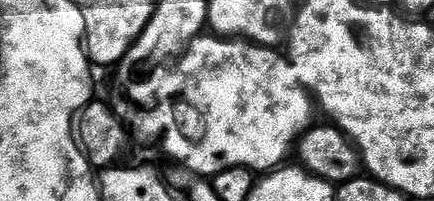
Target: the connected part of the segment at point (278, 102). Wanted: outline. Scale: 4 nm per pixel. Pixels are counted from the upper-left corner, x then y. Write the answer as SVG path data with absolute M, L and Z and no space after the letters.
M202 34L196 37L184 52L187 64L183 64L183 68L199 68L199 64L207 64L207 112L179 112L179 128L175 128L175 132L171 132L171 140L167 140L166 146L161 148L162 155L172 156L177 163L184 164L191 172L196 172L196 177L199 178L213 178L224 172L226 168L249 168L256 174L266 174L280 167L286 161L283 159L290 152L292 155L299 137L312 127L311 104L313 105L313 100L306 88L293 83L293 73L286 55L279 53L278 56L274 52L275 50L274 47L252 44L242 38L220 38L215 34Z

